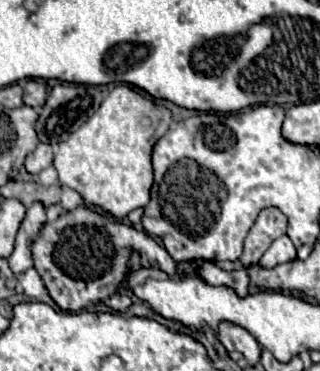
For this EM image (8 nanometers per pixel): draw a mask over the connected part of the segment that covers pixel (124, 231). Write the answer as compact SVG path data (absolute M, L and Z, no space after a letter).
M86 206L74 208L72 212L60 216L56 222L46 224L34 240L32 258L34 268L38 270L50 298L58 304L58 308L66 312L80 312L86 306L96 304L118 290L118 286L126 278L130 248L142 252L142 264L160 268L170 276L176 276L178 272L194 274L194 266L202 264L202 260L178 264L146 232L138 232L132 226L116 222L108 214L94 212Z

